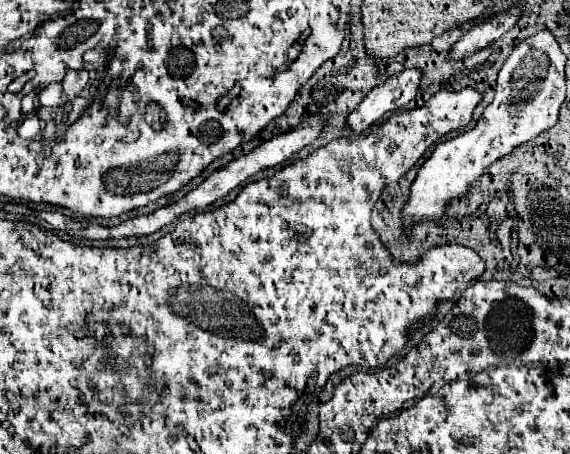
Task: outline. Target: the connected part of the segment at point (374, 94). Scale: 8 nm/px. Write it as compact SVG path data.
M404 70L390 76L384 84L372 88L368 96L346 118L346 128L360 134L368 130L376 120L406 106L414 96L420 82L420 70Z

